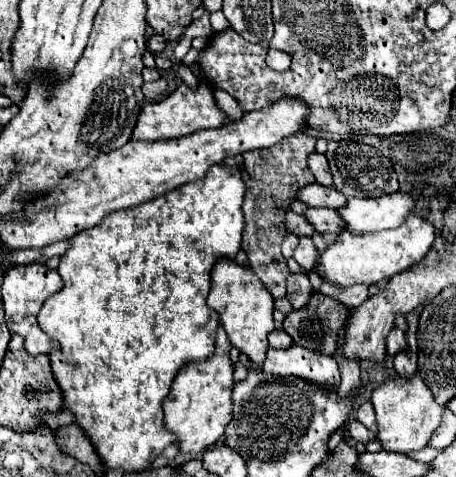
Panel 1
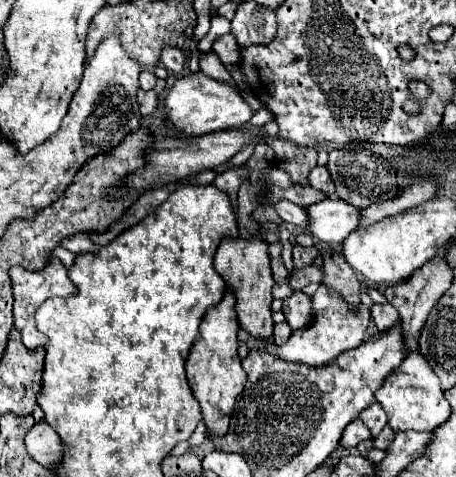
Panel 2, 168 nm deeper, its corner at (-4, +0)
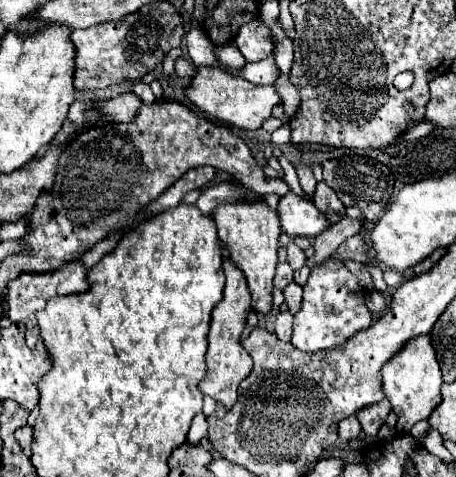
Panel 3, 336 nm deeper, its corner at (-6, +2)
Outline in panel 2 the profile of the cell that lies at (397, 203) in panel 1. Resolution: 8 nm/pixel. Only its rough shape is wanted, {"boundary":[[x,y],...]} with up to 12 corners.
{"boundary":[[325,199],[305,207],[307,231],[341,243],[359,227],[359,209]]}

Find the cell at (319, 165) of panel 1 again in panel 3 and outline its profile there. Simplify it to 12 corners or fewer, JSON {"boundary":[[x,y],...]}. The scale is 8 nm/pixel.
{"boundary":[[325,181],[317,183],[315,203],[333,223],[345,217],[345,205]]}

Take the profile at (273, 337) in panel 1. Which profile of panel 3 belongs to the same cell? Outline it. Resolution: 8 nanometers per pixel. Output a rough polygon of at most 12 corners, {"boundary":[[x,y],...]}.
{"boundary":[[279,313],[273,331],[281,341],[291,341],[293,315]]}

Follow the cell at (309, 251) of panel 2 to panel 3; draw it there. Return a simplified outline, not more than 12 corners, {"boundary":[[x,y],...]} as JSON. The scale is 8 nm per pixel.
{"boundary":[[293,241],[287,245],[287,263],[301,269],[307,255]]}

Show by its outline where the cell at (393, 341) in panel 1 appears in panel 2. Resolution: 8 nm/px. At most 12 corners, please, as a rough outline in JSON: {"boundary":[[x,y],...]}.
{"boundary":[[373,303],[371,317],[379,331],[399,321],[397,309],[389,303]]}

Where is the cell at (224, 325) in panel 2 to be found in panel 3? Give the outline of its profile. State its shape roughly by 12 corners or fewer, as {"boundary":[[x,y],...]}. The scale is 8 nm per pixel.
{"boundary":[[223,259],[199,391],[231,409],[253,361],[239,335],[251,311],[243,273]]}

